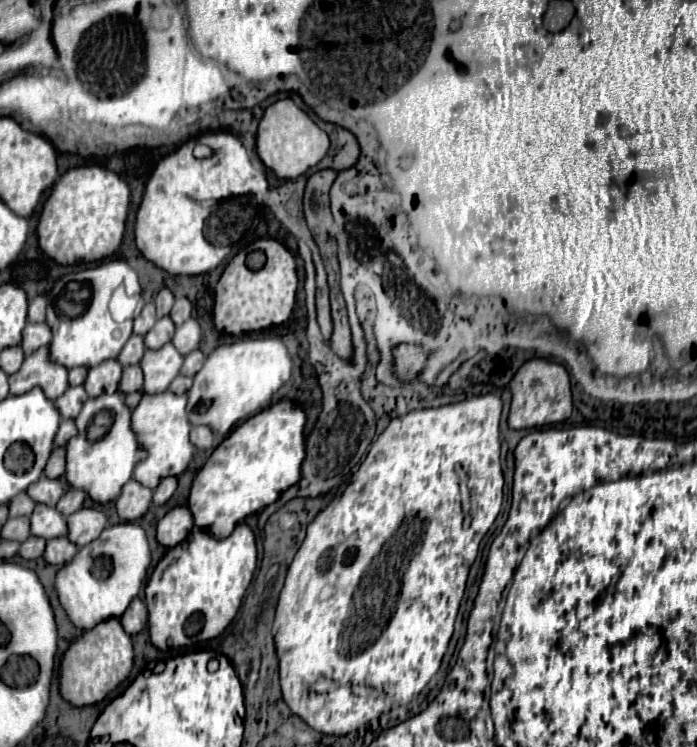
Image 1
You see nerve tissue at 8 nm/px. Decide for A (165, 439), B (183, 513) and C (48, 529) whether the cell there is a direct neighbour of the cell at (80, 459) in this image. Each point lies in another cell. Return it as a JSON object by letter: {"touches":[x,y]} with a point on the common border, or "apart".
{"A":{"touches":[139,443]},"B":"apart","C":"apart"}

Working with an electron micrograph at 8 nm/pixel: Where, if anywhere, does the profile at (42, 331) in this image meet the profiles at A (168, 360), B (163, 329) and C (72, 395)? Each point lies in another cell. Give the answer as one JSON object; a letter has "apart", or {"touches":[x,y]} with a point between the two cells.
{"A":"apart","B":"apart","C":"apart"}

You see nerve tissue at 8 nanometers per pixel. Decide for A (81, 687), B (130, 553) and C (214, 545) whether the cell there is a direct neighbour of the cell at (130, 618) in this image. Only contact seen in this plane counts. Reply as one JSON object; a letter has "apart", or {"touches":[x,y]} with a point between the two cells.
{"A":{"touches":[123,627]},"B":{"touches":[128,605]},"C":{"touches":[146,610]}}

